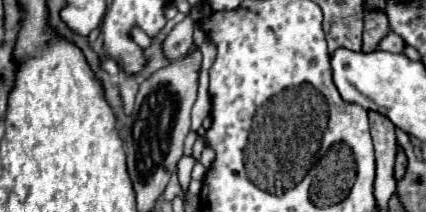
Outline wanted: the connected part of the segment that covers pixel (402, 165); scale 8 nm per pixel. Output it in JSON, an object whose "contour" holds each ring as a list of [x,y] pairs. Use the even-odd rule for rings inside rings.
{"contour":[[[397,148],[397,156],[395,156],[395,168],[393,168],[393,178],[401,180],[405,176],[407,170],[407,156],[403,152],[403,148]]]}

